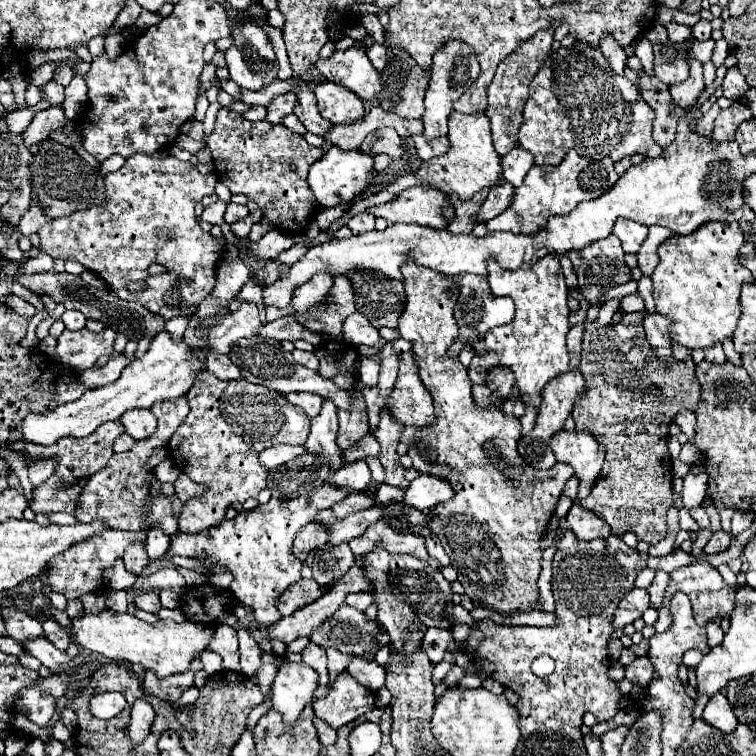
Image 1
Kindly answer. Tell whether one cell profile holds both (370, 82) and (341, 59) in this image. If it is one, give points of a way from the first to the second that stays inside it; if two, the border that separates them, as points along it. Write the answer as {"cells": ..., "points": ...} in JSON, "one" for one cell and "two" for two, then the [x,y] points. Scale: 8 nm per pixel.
{"cells":"one","points":[[357,66]]}

